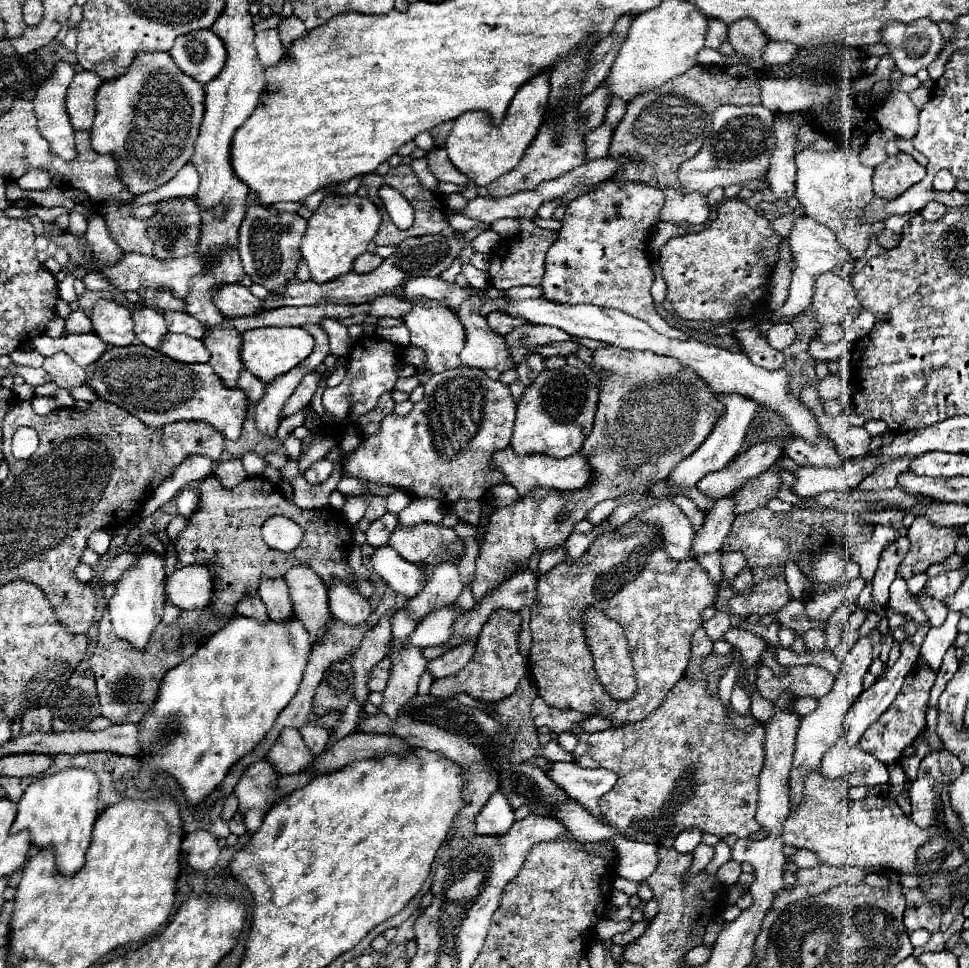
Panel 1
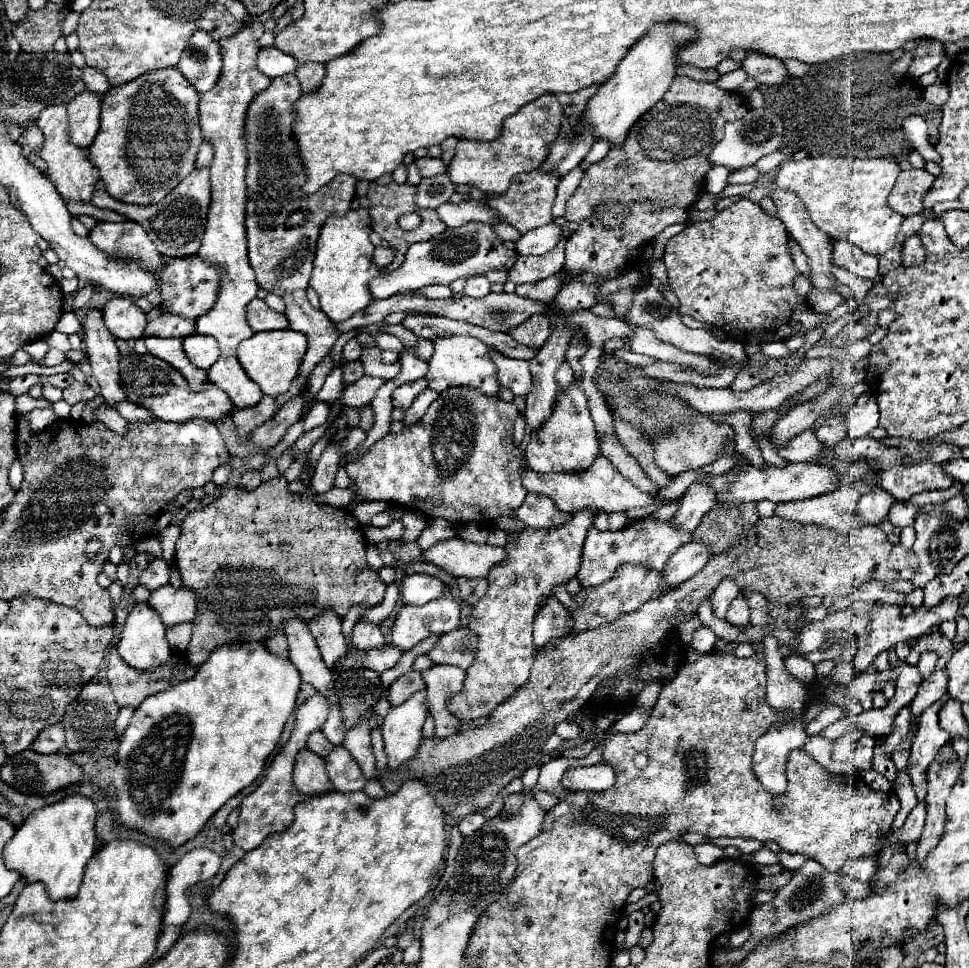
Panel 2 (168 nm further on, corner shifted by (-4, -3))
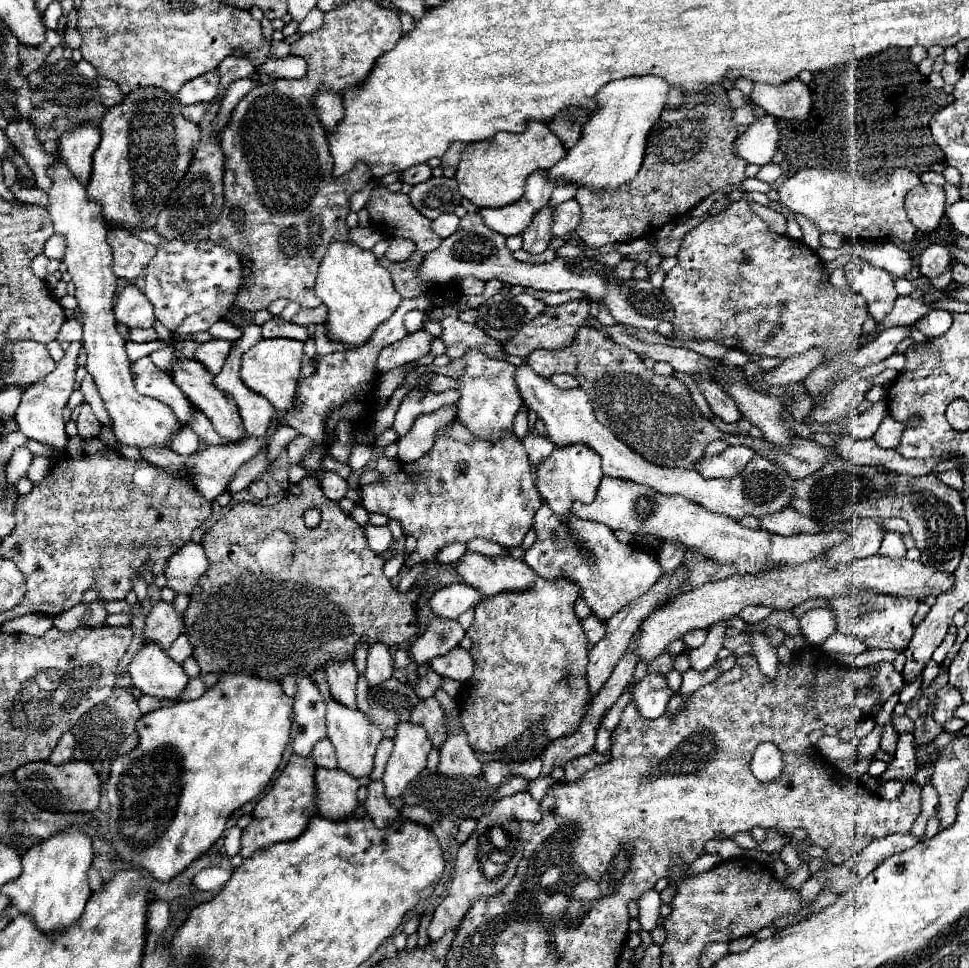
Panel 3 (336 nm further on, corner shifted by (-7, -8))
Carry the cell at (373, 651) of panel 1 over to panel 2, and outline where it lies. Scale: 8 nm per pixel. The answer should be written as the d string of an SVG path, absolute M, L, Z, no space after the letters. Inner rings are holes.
M363 719L357 727L347 731L343 747L357 759L363 775L367 779L375 779L375 755L373 755L373 749L371 749L369 719Z

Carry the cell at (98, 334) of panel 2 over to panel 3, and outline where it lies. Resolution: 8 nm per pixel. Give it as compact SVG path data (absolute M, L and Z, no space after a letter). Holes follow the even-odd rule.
M56 154L56 162L48 168L48 176L52 178L52 188L48 190L48 210L54 222L54 230L62 234L68 242L64 264L68 266L68 272L72 276L72 282L76 286L76 300L82 314L82 326L84 326L84 350L88 352L86 370L94 378L98 392L104 400L104 406L112 420L112 430L116 434L116 440L128 446L168 446L168 436L180 430L180 422L176 420L174 412L162 404L160 400L146 398L136 392L132 372L130 372L130 360L124 350L124 338L118 334L114 312L112 312L112 300L116 292L116 276L112 272L112 252L106 242L108 226L102 218L102 208L88 198L86 186L72 176L68 166L62 162L62 158Z

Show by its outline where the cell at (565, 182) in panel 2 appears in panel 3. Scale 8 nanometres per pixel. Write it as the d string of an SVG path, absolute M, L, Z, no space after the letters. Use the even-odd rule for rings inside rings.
M566 200L554 208L552 234L566 236L568 232L572 232L578 226L578 222L580 222L580 204L576 200Z

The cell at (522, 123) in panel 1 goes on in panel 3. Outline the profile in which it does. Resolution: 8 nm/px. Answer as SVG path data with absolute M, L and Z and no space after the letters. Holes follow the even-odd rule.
M526 122L526 130L520 134L498 134L492 140L472 142L464 148L456 180L460 194L474 202L478 208L504 208L514 204L524 194L526 178L534 170L548 170L566 156L562 140L550 132L546 122Z

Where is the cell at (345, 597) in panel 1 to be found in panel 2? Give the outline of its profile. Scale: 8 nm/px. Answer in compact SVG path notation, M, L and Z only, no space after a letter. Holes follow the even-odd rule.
M355 623L351 639L359 651L385 647L385 635L383 635L381 627L375 623Z

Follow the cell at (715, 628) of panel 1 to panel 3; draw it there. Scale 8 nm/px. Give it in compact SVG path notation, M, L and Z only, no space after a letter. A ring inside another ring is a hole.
M746 606L738 616L748 622L748 624L754 624L754 622L762 622L766 616L770 616L772 608L768 606Z

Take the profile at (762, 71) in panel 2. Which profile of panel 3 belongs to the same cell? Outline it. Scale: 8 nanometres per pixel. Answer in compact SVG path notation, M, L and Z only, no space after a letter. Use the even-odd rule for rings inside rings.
M798 78L786 80L784 84L760 84L754 82L750 100L760 106L766 114L780 118L798 118L804 120L810 114L812 96L806 84Z

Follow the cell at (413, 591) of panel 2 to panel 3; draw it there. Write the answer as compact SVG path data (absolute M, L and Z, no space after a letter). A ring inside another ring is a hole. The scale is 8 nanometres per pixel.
M454 582L454 584L438 588L430 596L428 606L432 608L432 612L436 616L456 620L462 612L466 612L468 608L476 606L480 600L482 600L482 596L472 586L468 586L464 582Z

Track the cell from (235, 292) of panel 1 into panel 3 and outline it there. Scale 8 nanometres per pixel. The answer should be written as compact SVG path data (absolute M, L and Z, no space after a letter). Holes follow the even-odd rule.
M274 316L262 324L262 338L294 338L304 342L308 338L308 330L304 326Z

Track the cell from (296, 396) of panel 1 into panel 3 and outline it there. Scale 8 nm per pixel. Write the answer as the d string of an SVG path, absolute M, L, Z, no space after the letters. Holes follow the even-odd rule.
M266 450L258 452L252 460L248 460L246 464L240 466L240 470L236 472L234 480L228 484L228 492L238 492L238 490L248 488L250 482L252 482L258 474L262 474L264 470L268 470L268 466L270 466L270 460L268 460L268 456L266 456Z

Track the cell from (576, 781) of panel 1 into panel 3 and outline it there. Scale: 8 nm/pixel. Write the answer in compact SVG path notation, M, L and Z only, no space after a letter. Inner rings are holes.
M592 752L592 754L586 754L586 756L580 756L580 758L574 758L570 760L566 766L564 766L564 772L566 772L566 782L576 782L580 776L584 776L588 770L596 768L600 762L608 762L610 760L610 754L598 754L598 752Z

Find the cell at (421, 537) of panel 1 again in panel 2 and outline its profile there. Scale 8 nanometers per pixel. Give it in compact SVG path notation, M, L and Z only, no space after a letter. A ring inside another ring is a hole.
M449 539L423 551L423 557L453 577L485 579L491 567L507 559L507 553L503 547L493 547L487 543L477 545L463 539Z

